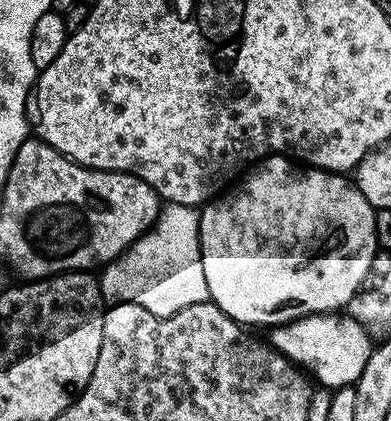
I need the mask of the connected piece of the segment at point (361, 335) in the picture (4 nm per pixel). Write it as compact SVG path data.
M332 313L330 315L306 315L280 327L270 328L270 346L290 359L308 376L315 375L319 387L338 389L350 387L359 380L373 350L372 332L362 327L352 315Z

